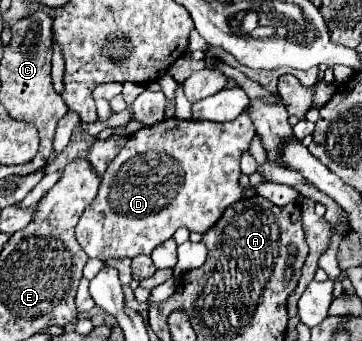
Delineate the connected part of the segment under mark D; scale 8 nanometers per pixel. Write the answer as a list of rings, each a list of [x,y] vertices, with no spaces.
[[[247,112],[223,124],[169,118],[153,126],[143,126],[129,136],[125,148],[113,158],[113,162],[105,170],[93,204],[83,212],[75,228],[77,242],[91,258],[105,260],[151,254],[153,248],[163,240],[169,240],[179,226],[204,234],[221,218],[229,204],[241,200],[247,194],[247,190],[239,184],[239,158],[243,150],[249,150],[253,134],[255,128]]]

